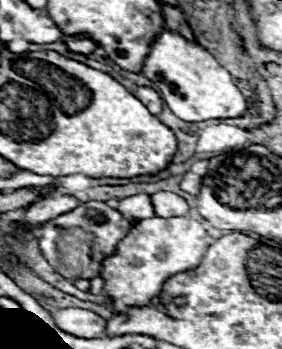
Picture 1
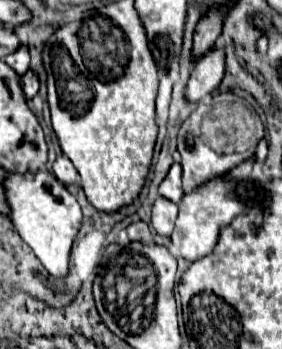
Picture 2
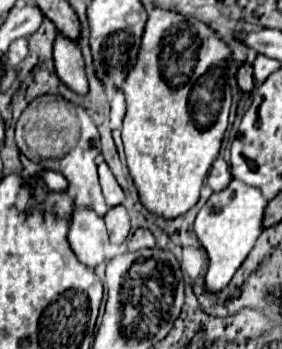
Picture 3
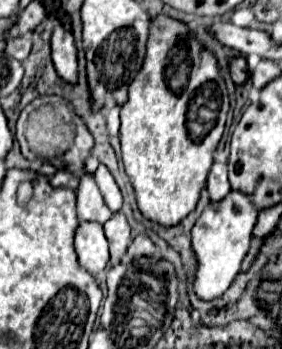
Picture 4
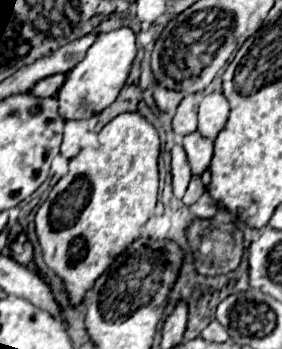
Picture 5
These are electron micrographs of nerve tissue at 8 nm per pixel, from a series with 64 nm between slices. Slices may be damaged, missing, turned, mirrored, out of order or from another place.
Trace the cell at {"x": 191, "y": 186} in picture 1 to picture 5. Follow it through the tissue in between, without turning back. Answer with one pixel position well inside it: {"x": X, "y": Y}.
{"x": 167, "y": 99}

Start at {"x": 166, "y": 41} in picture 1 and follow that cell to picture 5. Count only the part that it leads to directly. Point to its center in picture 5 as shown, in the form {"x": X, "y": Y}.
{"x": 88, "y": 88}

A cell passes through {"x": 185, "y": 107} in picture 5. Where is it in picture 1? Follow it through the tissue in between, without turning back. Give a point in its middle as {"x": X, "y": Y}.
{"x": 167, "y": 204}

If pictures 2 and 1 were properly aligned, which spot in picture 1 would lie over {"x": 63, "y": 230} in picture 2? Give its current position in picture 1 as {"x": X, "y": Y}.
{"x": 211, "y": 110}

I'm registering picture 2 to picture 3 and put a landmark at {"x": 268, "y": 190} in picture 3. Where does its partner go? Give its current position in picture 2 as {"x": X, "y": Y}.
{"x": 13, "y": 190}

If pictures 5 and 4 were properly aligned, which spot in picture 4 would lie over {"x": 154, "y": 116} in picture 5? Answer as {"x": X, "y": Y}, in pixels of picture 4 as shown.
{"x": 148, "y": 234}

